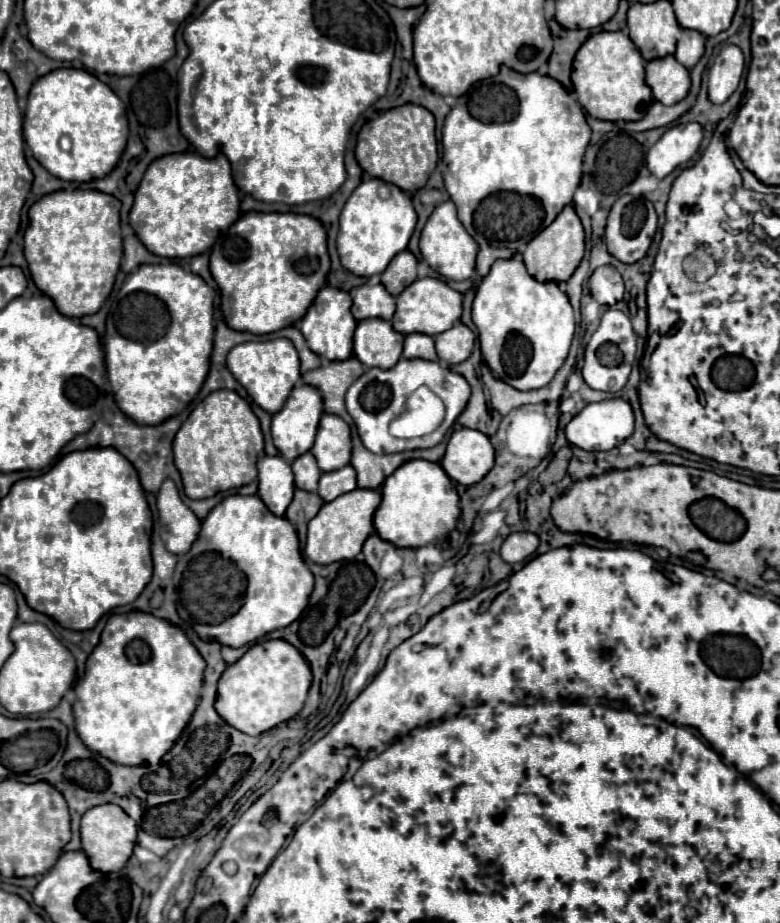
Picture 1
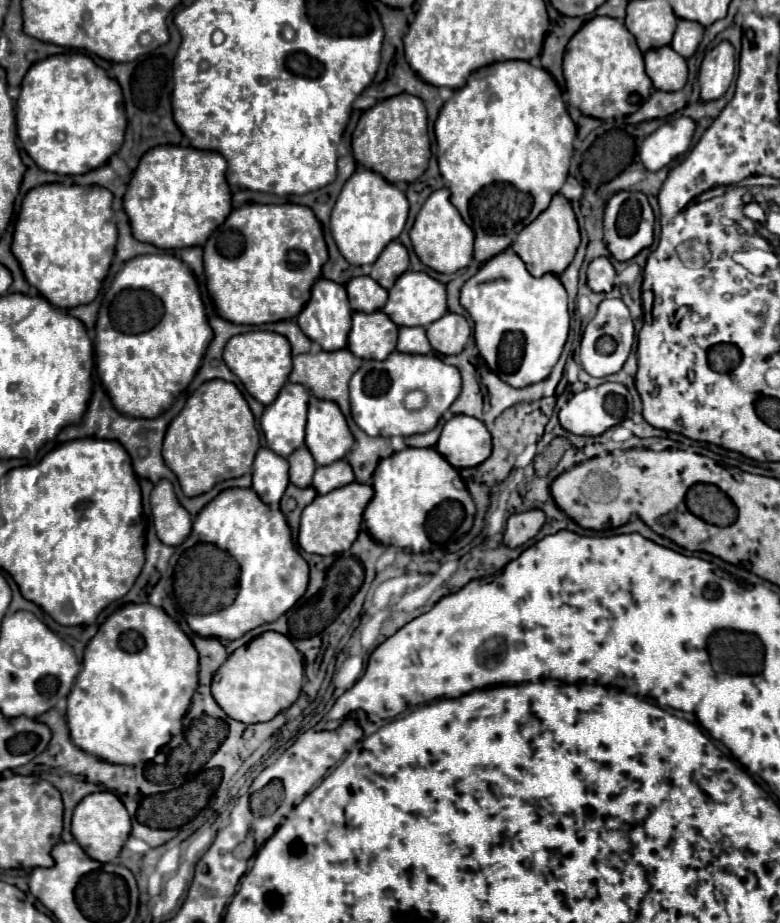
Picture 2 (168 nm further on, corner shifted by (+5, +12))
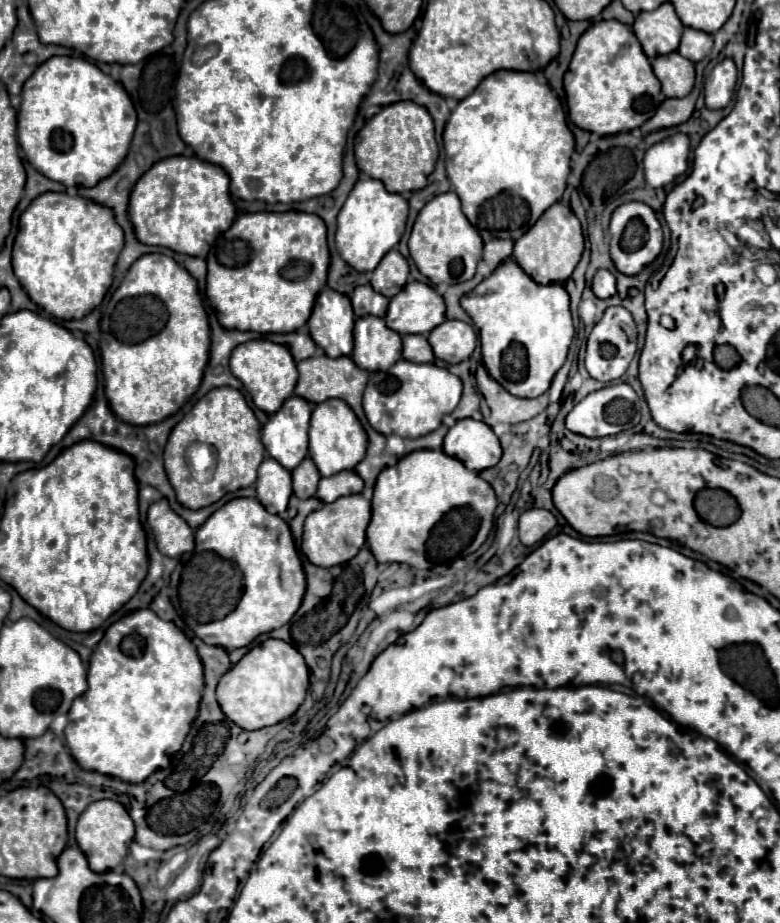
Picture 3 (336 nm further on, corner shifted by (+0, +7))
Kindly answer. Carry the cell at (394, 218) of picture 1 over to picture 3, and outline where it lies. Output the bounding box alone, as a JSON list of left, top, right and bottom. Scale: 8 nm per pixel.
[337,178,409,272]

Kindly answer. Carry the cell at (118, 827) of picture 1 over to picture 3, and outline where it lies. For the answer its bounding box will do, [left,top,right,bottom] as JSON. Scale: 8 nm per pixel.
[75,800,135,872]

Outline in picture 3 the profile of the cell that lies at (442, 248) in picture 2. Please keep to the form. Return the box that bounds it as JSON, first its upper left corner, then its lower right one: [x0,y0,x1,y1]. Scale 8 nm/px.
[409,192,483,284]

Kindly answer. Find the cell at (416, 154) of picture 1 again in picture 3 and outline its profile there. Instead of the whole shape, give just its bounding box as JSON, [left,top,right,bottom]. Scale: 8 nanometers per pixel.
[355,102,439,192]

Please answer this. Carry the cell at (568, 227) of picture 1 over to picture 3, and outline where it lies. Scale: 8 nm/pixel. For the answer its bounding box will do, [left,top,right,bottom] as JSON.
[513,202,584,284]

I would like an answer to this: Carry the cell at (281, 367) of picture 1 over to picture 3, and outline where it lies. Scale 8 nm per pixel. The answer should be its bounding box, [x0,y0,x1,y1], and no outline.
[231,340,299,414]

